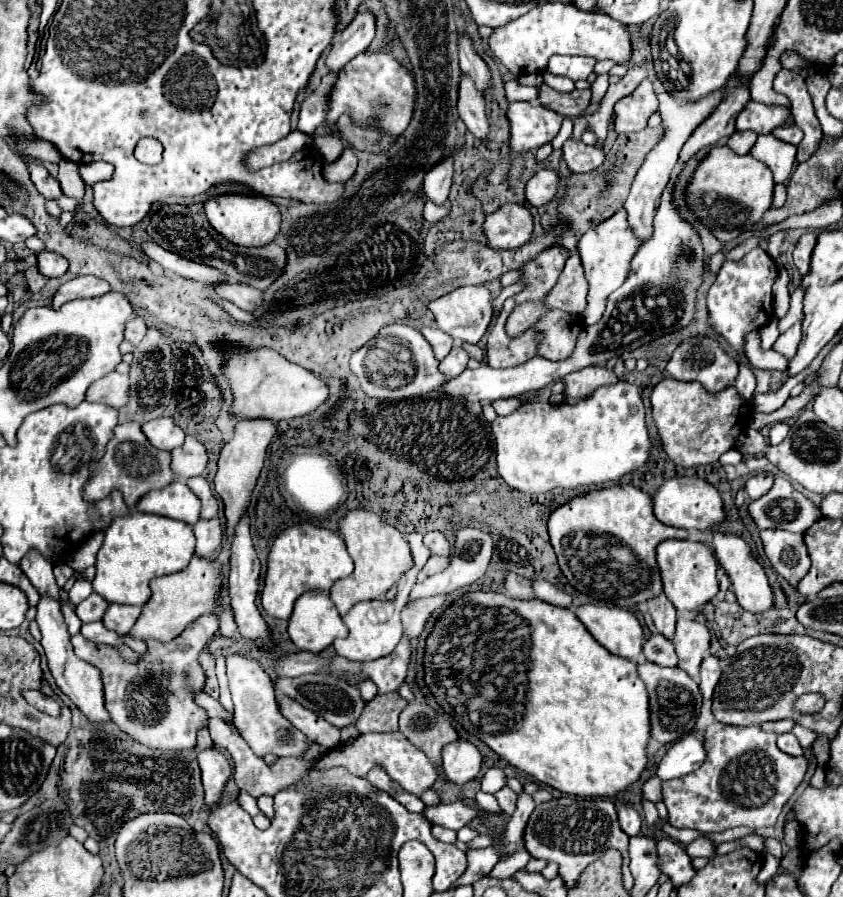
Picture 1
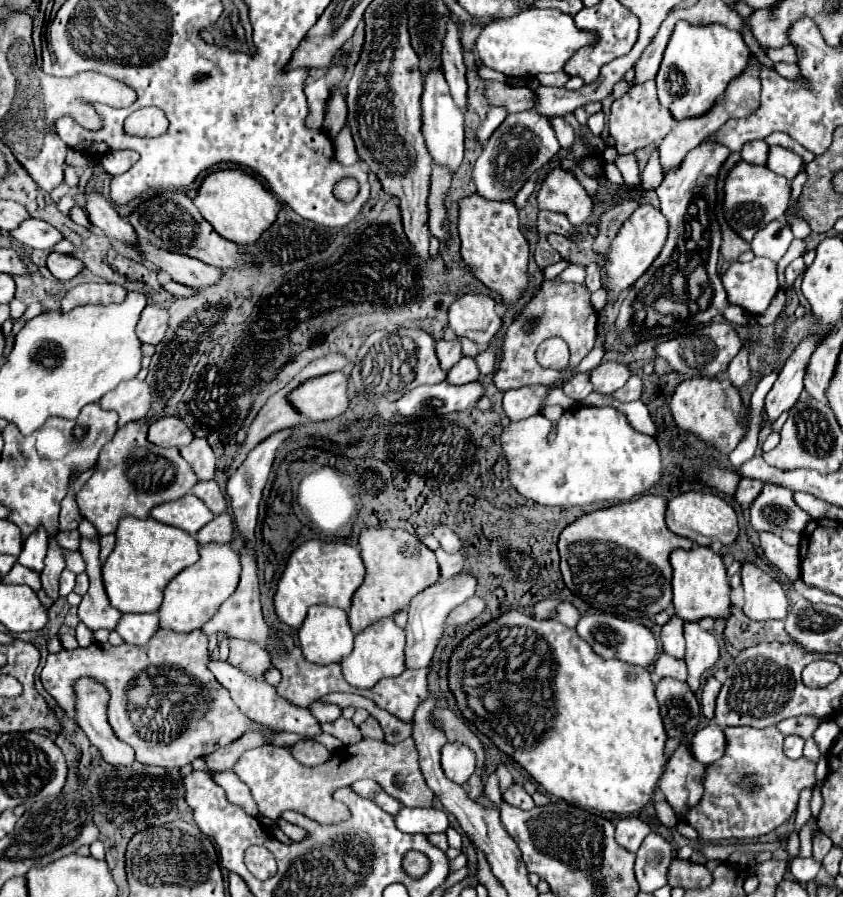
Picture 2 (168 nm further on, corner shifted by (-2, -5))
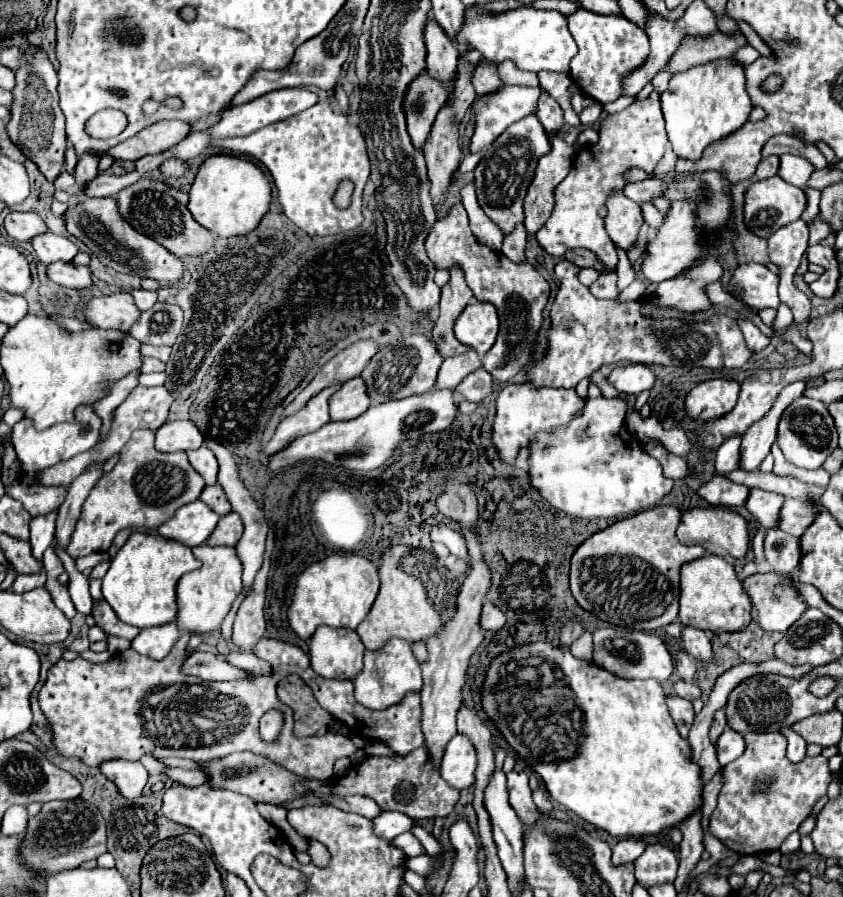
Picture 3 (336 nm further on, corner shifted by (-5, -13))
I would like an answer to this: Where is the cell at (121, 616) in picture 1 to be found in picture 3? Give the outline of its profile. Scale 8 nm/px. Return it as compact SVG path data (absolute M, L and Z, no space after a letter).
M166 623L160 627L146 627L146 629L140 629L138 637L132 639L132 649L146 657L162 659L170 653L178 637L180 637L180 631L176 623Z

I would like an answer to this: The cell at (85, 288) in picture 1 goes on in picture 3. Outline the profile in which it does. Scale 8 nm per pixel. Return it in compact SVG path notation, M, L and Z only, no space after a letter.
M120 291L106 297L92 297L84 307L84 317L90 325L102 329L114 327L114 329L128 331L132 323L140 317L140 311L134 305L132 295Z

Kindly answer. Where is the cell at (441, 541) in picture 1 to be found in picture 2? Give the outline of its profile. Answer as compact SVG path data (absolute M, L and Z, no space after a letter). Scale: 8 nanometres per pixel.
M437 525L435 531L433 531L433 535L439 539L441 547L443 547L447 553L457 553L457 551L461 549L461 539L457 537L457 533L455 533L451 527L447 527L447 525Z

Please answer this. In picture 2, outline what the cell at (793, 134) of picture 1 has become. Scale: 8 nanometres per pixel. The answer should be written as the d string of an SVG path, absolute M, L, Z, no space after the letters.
M771 133L771 135L765 139L765 143L767 143L767 145L783 145L783 147L791 149L793 153L801 155L805 163L807 163L807 161L811 161L811 159L815 157L811 151L807 151L803 145L799 145L795 139L791 139L787 133Z

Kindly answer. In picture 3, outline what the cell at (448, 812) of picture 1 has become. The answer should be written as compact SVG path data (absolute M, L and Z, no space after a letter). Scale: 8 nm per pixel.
M382 811L372 821L374 821L374 833L378 833L384 839L394 839L416 827L414 819L406 817L404 813L394 813L394 811Z

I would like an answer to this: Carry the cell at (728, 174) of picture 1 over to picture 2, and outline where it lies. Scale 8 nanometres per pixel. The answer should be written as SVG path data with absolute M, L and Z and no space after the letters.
M739 161L739 165L729 173L725 181L723 213L733 231L741 235L745 241L751 241L755 233L765 225L769 225L773 219L783 219L785 211L789 209L789 201L791 201L791 183L785 177L773 173L767 167L755 167L747 165L745 161Z

